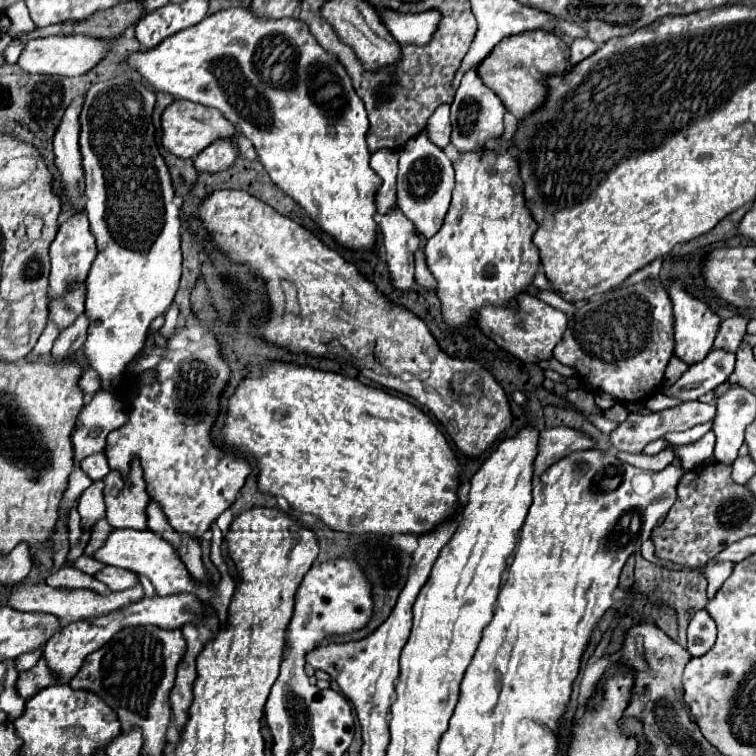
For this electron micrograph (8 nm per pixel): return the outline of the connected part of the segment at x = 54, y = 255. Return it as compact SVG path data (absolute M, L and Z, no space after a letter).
M72 214L58 230L56 240L50 246L50 262L52 262L52 270L50 270L50 286L48 286L48 300L52 298L62 298L64 294L68 294L76 284L82 284L84 278L88 276L88 270L92 266L92 262L96 260L96 242L94 236L88 228L88 218L86 214Z

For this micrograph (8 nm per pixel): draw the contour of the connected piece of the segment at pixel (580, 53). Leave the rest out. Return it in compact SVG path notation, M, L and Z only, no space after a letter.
M576 38L572 44L570 44L570 62L572 64L578 64L580 60L588 58L590 54L594 54L598 50L598 44L592 42L590 38Z

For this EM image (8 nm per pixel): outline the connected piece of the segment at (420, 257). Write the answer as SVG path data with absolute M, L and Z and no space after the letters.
M422 250L416 254L416 282L424 288L430 288L434 290L436 288L436 282L434 282L434 276L428 272L426 268L426 262L424 262L424 254Z

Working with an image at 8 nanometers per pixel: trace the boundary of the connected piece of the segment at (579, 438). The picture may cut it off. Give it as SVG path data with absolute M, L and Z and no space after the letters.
M570 428L542 430L538 438L538 454L534 458L534 480L538 480L560 458L580 450L588 450L592 446L594 446L592 438Z

